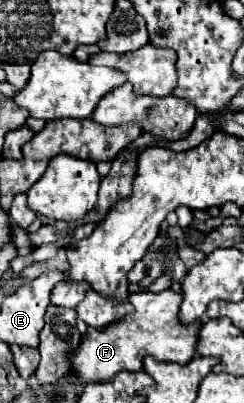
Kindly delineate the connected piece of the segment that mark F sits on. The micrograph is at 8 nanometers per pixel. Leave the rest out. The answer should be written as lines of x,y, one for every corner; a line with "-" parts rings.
163,290
157,294
155,292
131,294
129,300
135,312
129,314
129,318
115,322
113,326
109,326
109,330
89,330
83,336
79,350
75,350
73,354
73,370
81,380
81,386
87,386
87,382
109,380
121,370
137,372
141,370
145,356
177,364
191,362
195,356
195,346
203,322
197,320
191,324
181,324
179,320
181,298
183,296
173,290

